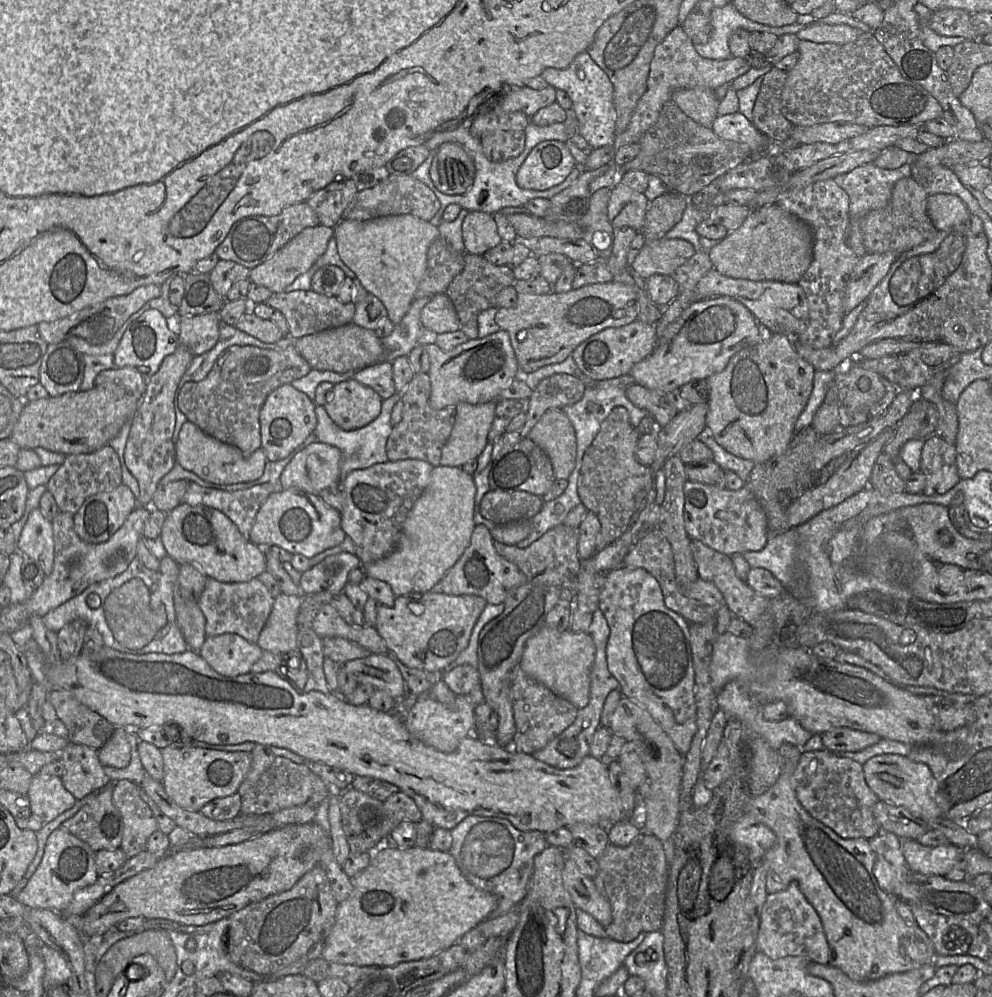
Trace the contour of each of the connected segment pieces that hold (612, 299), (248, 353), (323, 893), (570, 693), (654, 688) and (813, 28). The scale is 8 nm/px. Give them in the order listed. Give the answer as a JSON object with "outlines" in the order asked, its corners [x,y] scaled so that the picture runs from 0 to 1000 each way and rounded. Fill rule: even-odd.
{"outlines":[[[[617,282],[590,286],[569,294],[522,294],[517,308],[501,311],[499,324],[512,334],[522,369],[532,375],[548,367],[568,363],[584,345],[611,329],[639,323],[643,311],[639,290]]],[[[295,345],[284,351],[235,346],[220,358],[208,379],[185,385],[177,399],[177,406],[190,422],[211,437],[240,448],[246,455],[253,455],[263,449],[262,413],[270,396],[283,386],[309,376],[314,370],[311,364],[298,352]]],[[[320,868],[293,892],[254,906],[231,919],[227,939],[229,958],[235,966],[262,978],[276,977],[282,972],[283,980],[304,977],[311,965],[311,955],[323,944],[326,945],[325,958],[341,908],[328,874]]],[[[547,628],[530,644],[524,669],[531,678],[574,703],[582,711],[588,711],[594,704],[599,656],[600,648],[594,635],[579,634],[576,631],[564,633]]],[[[625,568],[611,575],[609,590],[604,598],[604,612],[615,630],[611,648],[612,669],[623,682],[627,698],[649,710],[666,728],[684,755],[692,757],[703,733],[701,678],[695,643],[697,625],[670,607],[664,585],[647,570]]],[[[818,23],[803,33],[805,40],[822,43],[854,44],[862,41],[869,33],[868,30],[853,24],[824,24]]]]}

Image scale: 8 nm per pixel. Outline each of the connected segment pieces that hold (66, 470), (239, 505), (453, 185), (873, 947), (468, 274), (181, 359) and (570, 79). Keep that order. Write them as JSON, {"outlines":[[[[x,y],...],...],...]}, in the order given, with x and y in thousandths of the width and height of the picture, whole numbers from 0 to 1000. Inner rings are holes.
{"outlines":[[[[106,446],[93,454],[67,457],[56,474],[46,485],[59,512],[75,517],[86,502],[103,493],[113,492],[123,485],[123,469],[117,453]]],[[[282,481],[236,493],[208,489],[191,482],[183,504],[193,508],[206,507],[223,513],[239,528],[245,538],[251,541],[262,509],[272,496],[283,492],[285,488]]],[[[448,142],[440,150],[433,168],[439,188],[448,195],[468,195],[479,180],[477,158],[460,142]]],[[[792,745],[783,751],[783,754],[788,764],[783,784],[771,795],[756,801],[751,809],[751,816],[760,818],[782,839],[781,847],[767,863],[772,871],[773,896],[780,897],[793,892],[797,886],[803,887],[827,921],[838,955],[836,967],[861,984],[884,983],[941,966],[943,952],[936,940],[924,927],[913,927],[903,913],[903,902],[886,890],[880,877],[883,858],[877,850],[876,843],[848,841],[839,831],[820,820],[805,805],[801,794],[800,775],[808,756],[808,749]]],[[[469,254],[467,271],[455,282],[449,295],[458,306],[463,321],[463,330],[473,340],[482,338],[482,316],[493,309],[500,308],[501,295],[509,288],[518,287],[517,271],[511,266],[501,267],[491,262],[487,256]]],[[[185,345],[167,357],[159,372],[148,380],[147,392],[132,420],[132,430],[126,447],[125,463],[138,480],[138,509],[150,509],[161,481],[177,464],[174,434],[177,426],[176,393],[196,356]]],[[[593,51],[583,54],[577,63],[570,69],[550,68],[544,76],[548,78],[552,85],[560,90],[570,91],[577,100],[578,113],[583,121],[583,133],[593,142],[595,150],[617,145],[620,139],[621,111],[618,102],[618,85],[612,74],[598,61]]]]}

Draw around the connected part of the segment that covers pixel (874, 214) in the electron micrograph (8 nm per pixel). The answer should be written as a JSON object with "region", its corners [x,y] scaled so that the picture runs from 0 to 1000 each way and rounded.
{"region":[[[916,177],[905,181],[893,207],[875,213],[867,222],[869,242],[874,255],[903,253],[909,255],[944,236],[946,231],[934,215],[935,194]]]}

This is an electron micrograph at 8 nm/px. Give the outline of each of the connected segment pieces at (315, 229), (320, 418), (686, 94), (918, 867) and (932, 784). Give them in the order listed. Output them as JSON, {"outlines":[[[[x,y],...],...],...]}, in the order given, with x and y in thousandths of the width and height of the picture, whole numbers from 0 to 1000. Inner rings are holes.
{"outlines":[[[[320,226],[305,230],[289,245],[281,250],[273,259],[252,271],[251,281],[259,286],[267,287],[275,294],[286,293],[289,287],[305,274],[329,252],[331,242],[336,238],[336,229]]],[[[398,394],[386,401],[381,418],[369,427],[356,432],[343,430],[333,420],[328,409],[325,406],[318,405],[320,426],[316,434],[320,438],[321,443],[337,447],[344,453],[342,485],[356,471],[368,470],[378,465],[392,462],[389,455],[389,443],[396,429],[393,424],[394,413],[402,400],[403,395]]],[[[703,87],[699,89],[683,89],[676,96],[685,110],[706,125],[717,129],[724,116],[726,100],[720,90]]],[[[910,843],[909,855],[918,875],[944,879],[953,879],[972,857],[971,852],[960,846],[939,850],[923,843]]],[[[890,756],[877,760],[869,769],[874,787],[886,802],[909,808],[932,824],[951,819],[943,803],[945,787],[935,767],[918,763],[913,758]]]]}

